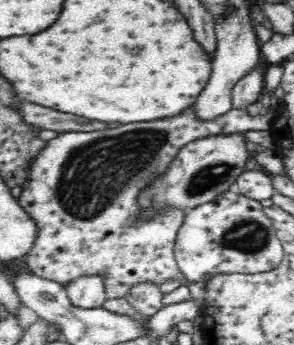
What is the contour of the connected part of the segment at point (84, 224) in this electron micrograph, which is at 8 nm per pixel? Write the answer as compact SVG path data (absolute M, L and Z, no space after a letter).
M231 108L211 121L199 121L189 109L179 117L167 121L139 123L139 125L121 125L115 129L105 129L103 133L83 131L63 132L51 140L48 147L35 159L29 180L22 184L19 204L38 221L39 235L35 247L27 257L31 274L61 285L83 277L84 274L103 274L106 277L107 298L123 297L127 290L139 281L153 281L159 285L167 280L183 282L179 266L173 253L177 230L183 223L186 213L171 210L162 216L143 221L143 224L131 224L136 213L135 199L140 189L146 186L157 174L164 171L179 149L187 143L215 135L235 135L249 131L270 130L274 116L272 110L266 110L261 117L251 117L246 110Z

